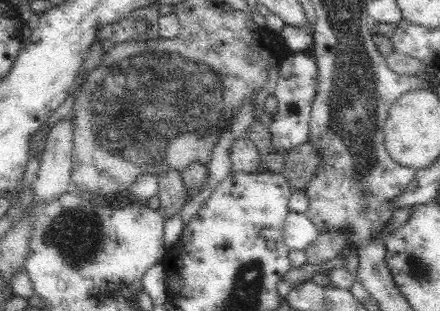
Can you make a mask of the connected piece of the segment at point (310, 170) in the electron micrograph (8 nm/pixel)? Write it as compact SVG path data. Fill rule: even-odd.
M308 143L288 149L286 154L286 170L282 175L288 178L294 189L305 189L311 178L316 174L320 157L317 150Z

